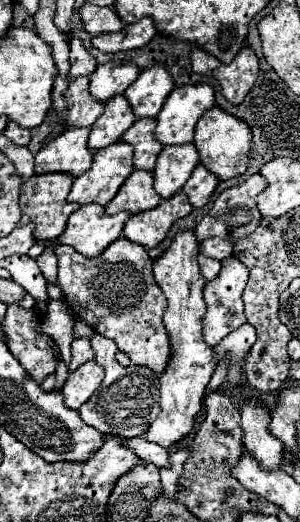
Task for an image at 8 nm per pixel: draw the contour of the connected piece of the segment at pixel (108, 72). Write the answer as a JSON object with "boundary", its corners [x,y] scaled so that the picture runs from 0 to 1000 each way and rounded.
{"boundary":[[[350,121],[317,132],[297,148],[297,174],[317,193],[363,193],[383,182],[410,182],[417,170],[463,148],[443,121]]]}

